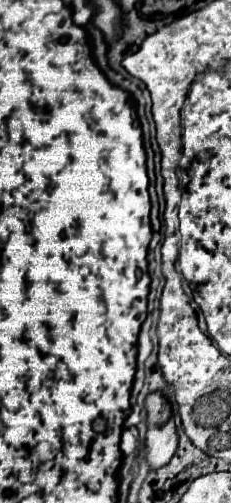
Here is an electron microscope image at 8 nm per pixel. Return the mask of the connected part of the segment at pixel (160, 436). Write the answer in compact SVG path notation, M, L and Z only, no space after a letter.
M169 418L163 426L151 426L147 430L145 440L145 458L153 470L165 466L177 450L177 430L173 418Z

